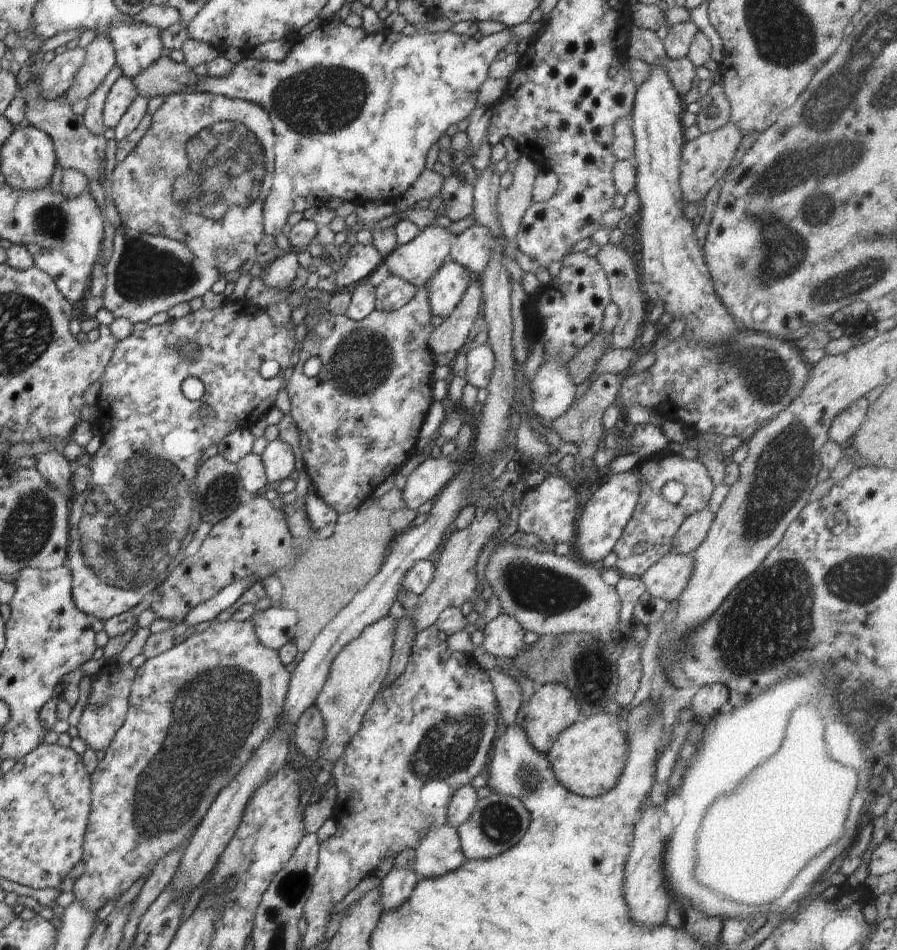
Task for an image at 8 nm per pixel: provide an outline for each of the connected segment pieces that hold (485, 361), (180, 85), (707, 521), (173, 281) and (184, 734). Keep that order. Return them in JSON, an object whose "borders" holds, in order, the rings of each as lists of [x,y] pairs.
{"borders":[[[[490,342],[470,350],[467,360],[466,381],[468,384],[477,388],[478,391],[487,388],[496,364],[496,356],[494,356]]],[[[161,57],[154,64],[150,64],[144,72],[132,78],[140,96],[153,98],[168,96],[176,93],[194,93],[200,77],[194,73],[185,62],[176,63],[169,57]]],[[[710,506],[690,514],[682,522],[676,538],[672,540],[675,546],[671,552],[674,554],[690,555],[706,539],[714,518],[716,518],[716,512],[712,511]]],[[[118,228],[114,234],[114,248],[110,260],[105,267],[105,288],[103,291],[103,308],[108,310],[114,319],[126,318],[133,325],[147,323],[150,318],[161,313],[167,313],[178,304],[188,303],[196,297],[202,297],[211,291],[212,286],[223,274],[206,260],[200,260],[186,244],[169,237],[138,233],[134,230]]],[[[252,616],[242,621],[231,619],[209,626],[202,632],[192,634],[188,640],[174,646],[171,650],[147,659],[142,666],[136,669],[136,678],[132,684],[125,722],[116,732],[112,744],[106,749],[106,755],[98,762],[96,770],[90,777],[91,810],[81,859],[84,862],[84,872],[78,880],[72,883],[72,892],[76,900],[80,900],[88,910],[99,911],[110,900],[114,900],[118,896],[122,897],[140,878],[149,878],[160,858],[164,858],[168,852],[180,848],[182,844],[186,844],[193,838],[196,828],[208,813],[220,790],[226,788],[234,780],[234,776],[244,768],[244,764],[248,764],[248,760],[254,756],[260,742],[266,736],[272,736],[272,732],[276,732],[276,728],[282,720],[282,708],[284,708],[290,676],[291,674],[280,661],[278,652],[266,648],[258,640],[254,624],[252,624]]]]}

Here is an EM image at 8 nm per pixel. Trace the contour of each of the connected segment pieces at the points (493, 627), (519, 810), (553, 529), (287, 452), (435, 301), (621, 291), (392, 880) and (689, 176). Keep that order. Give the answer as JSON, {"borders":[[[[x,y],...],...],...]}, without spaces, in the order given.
{"borders":[[[[499,615],[482,630],[483,648],[488,654],[498,658],[518,657],[527,646],[524,643],[525,631],[512,616]]],[[[493,792],[476,802],[474,813],[458,826],[462,852],[466,861],[487,860],[518,844],[529,828],[529,811],[520,800]]],[[[548,475],[535,489],[527,490],[518,507],[518,530],[532,533],[540,538],[542,543],[556,545],[558,543],[573,546],[576,540],[576,487],[574,483],[559,475]]],[[[276,439],[270,442],[261,458],[266,470],[268,484],[287,479],[291,471],[295,469],[294,450],[284,440]]],[[[450,259],[445,261],[424,286],[428,290],[431,314],[448,317],[462,300],[470,280],[471,272],[468,269]]],[[[610,243],[602,246],[596,254],[596,260],[608,280],[611,302],[616,304],[619,309],[619,319],[614,326],[610,346],[612,349],[634,349],[633,345],[638,345],[641,329],[644,325],[644,300],[641,294],[641,271],[639,265],[622,250],[622,248]]],[[[393,868],[380,880],[379,890],[382,896],[383,911],[400,908],[404,900],[408,900],[414,891],[419,877],[414,870]]],[[[728,123],[712,133],[702,133],[699,138],[683,145],[679,158],[680,179],[678,182],[684,204],[699,204],[704,201],[708,192],[722,179],[731,166],[743,137],[744,134],[736,128],[736,124]]]]}

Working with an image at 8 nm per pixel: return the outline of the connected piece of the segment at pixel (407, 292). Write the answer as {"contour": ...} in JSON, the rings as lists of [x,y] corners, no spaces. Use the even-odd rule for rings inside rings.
{"contour":[[[391,275],[375,288],[375,306],[377,310],[391,312],[405,306],[414,296],[418,288],[404,278]]]}

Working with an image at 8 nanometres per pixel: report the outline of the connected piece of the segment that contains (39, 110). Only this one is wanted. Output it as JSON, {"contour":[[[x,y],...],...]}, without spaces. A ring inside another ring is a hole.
{"contour":[[[34,77],[28,80],[26,86],[19,91],[19,95],[23,96],[25,101],[25,123],[42,130],[52,140],[57,164],[60,164],[63,169],[80,170],[80,172],[84,172],[88,181],[102,180],[107,147],[106,138],[96,136],[86,128],[83,116],[72,111],[72,104],[68,104],[66,93],[54,100],[42,98],[38,82],[40,80]]]}

